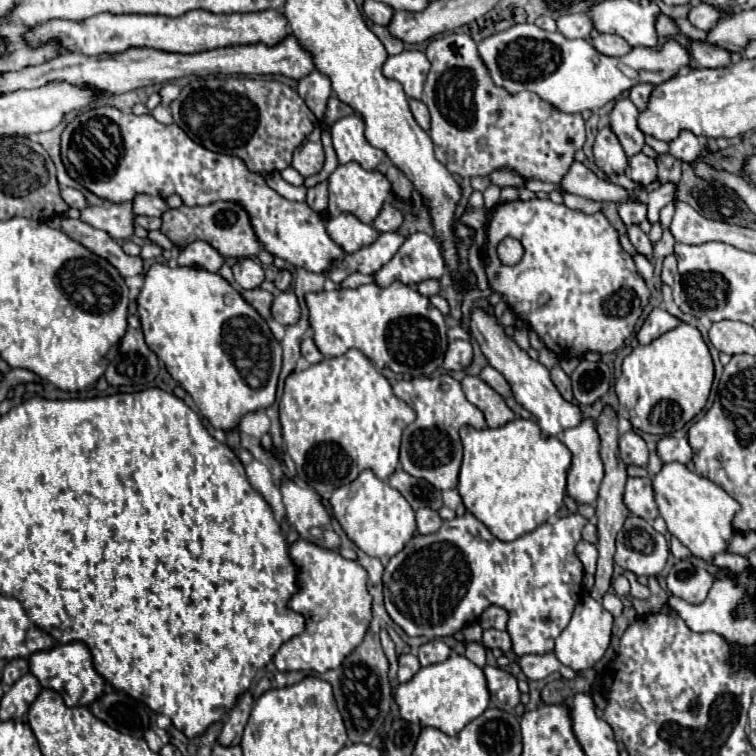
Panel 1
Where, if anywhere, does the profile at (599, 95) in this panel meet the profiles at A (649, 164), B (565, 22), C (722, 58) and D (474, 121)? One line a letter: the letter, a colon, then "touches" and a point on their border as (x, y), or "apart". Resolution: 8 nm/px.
A: apart
B: touches (569, 37)
C: touches (688, 50)
D: touches (520, 90)

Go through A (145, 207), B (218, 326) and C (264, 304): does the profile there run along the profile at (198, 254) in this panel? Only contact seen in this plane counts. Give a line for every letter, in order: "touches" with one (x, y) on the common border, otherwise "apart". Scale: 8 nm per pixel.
A: apart
B: touches (198, 267)
C: apart

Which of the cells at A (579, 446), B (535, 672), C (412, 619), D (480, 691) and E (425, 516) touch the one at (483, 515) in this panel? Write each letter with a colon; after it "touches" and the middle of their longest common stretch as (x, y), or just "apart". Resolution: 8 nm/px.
A: touches (570, 464)
B: apart
C: touches (504, 540)
D: apart
E: apart

